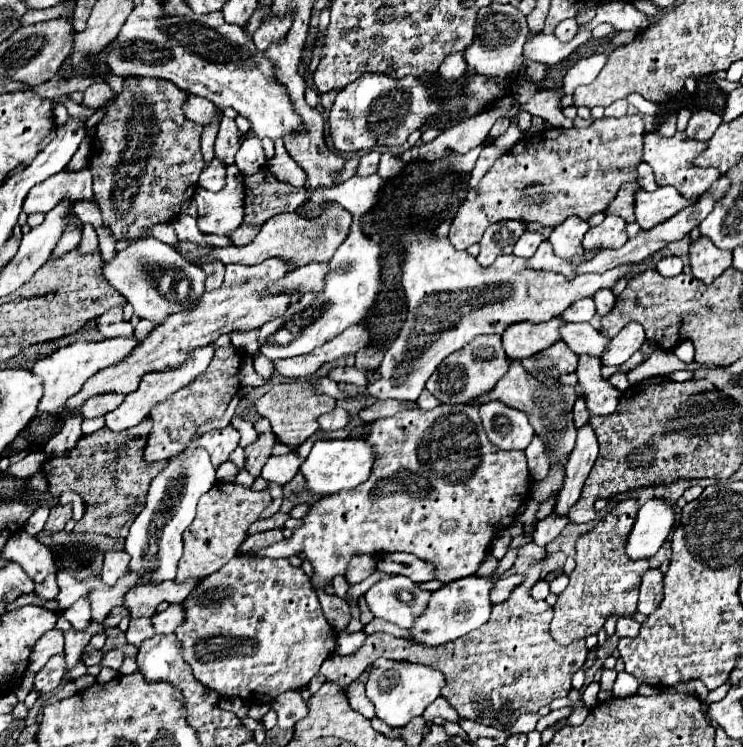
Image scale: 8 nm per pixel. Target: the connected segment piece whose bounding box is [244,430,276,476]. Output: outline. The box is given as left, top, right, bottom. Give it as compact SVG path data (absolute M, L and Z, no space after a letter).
M266 430L258 436L258 440L254 444L250 444L246 448L246 470L252 474L252 476L260 476L260 470L262 466L266 464L266 460L270 458L270 452L272 452L272 446L276 444L276 436L272 430Z

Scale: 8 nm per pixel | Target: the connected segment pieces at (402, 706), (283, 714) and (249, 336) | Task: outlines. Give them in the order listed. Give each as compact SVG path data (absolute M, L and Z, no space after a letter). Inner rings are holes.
M378 658L372 664L370 678L366 682L366 696L376 706L376 716L388 726L406 726L410 718L422 716L422 712L440 696L444 686L444 674L422 664L394 662L388 658Z
M288 690L288 692L280 694L270 704L270 708L278 712L278 726L280 728L292 728L300 718L304 718L308 714L306 702L302 700L298 690Z
M259 329L250 330L247 332L234 331L229 333L232 344L238 348L238 350L246 351L245 354L256 353L259 351L258 344L258 331Z

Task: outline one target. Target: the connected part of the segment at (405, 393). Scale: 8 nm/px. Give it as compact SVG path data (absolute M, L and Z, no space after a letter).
M416 230L416 232L406 232L402 236L400 246L406 252L404 264L402 264L402 288L406 294L406 304L408 304L408 314L406 320L402 322L402 328L396 336L396 340L388 346L382 364L378 366L380 378L372 384L368 384L368 394L376 396L378 400L394 398L394 400L406 400L406 402L416 402L420 392L426 386L426 380L432 376L436 366L450 356L452 352L464 348L470 340L474 340L480 334L502 334L510 324L514 322L546 322L554 316L560 316L570 304L574 304L580 298L594 296L598 290L612 288L620 278L628 276L630 272L642 272L650 266L654 256L640 264L626 264L626 266L616 266L604 274L582 274L574 278L566 278L564 274L558 272L546 272L546 270L534 270L528 268L526 258L516 258L516 256L498 256L494 264L482 268L474 256L468 252L458 252L446 238L438 240L432 232L428 230Z

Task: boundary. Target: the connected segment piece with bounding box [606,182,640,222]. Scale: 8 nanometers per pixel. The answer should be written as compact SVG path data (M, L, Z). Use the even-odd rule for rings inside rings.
M624 184L618 190L618 196L614 198L614 202L606 208L606 214L616 214L622 216L626 222L634 222L634 196L640 190L640 186L634 184Z

